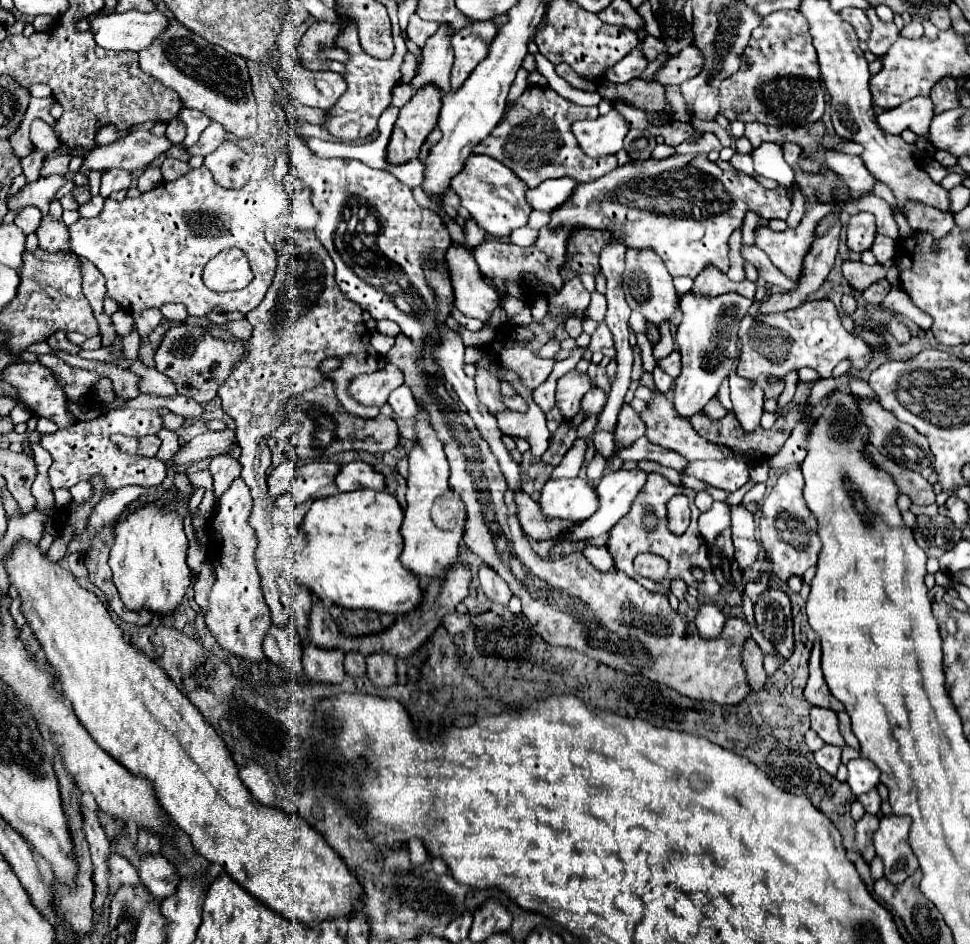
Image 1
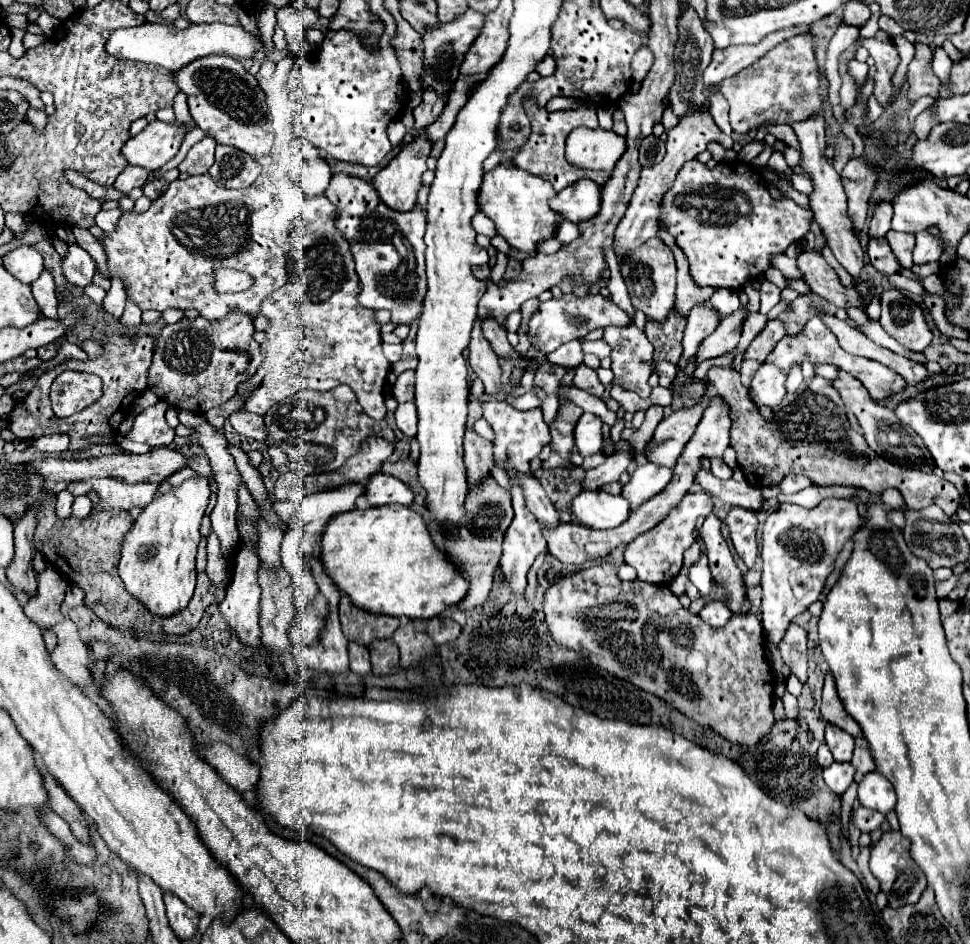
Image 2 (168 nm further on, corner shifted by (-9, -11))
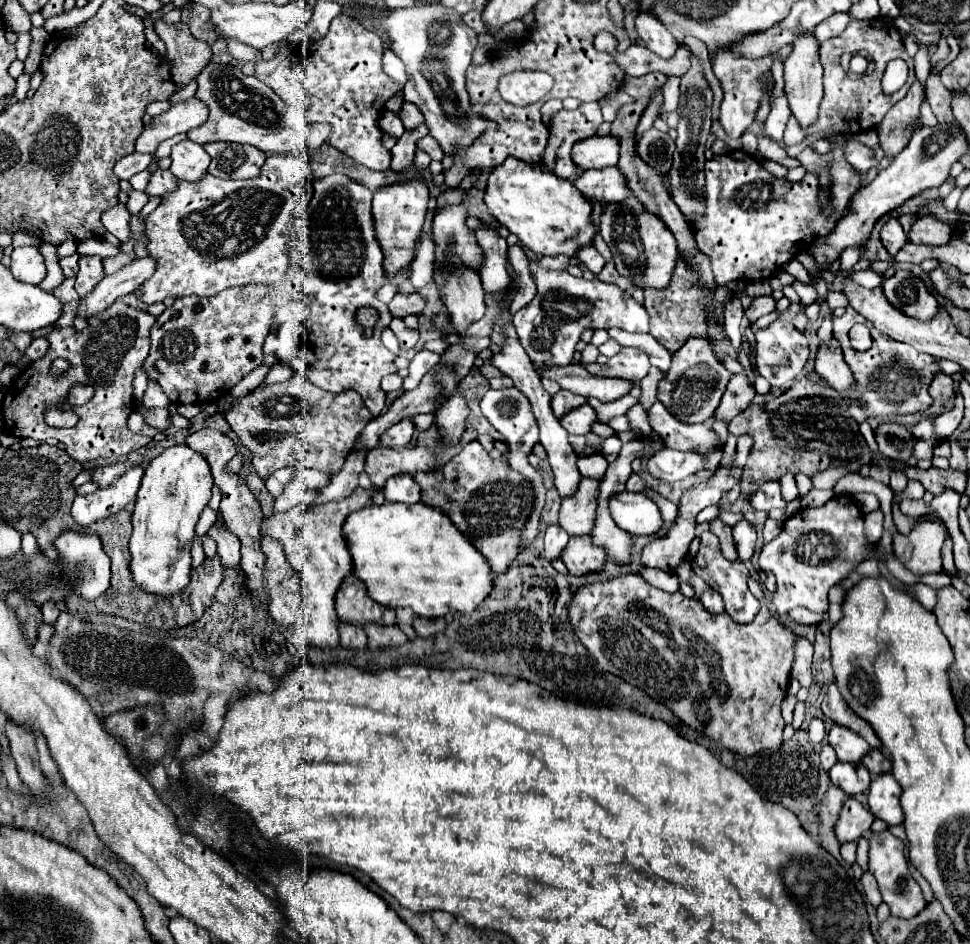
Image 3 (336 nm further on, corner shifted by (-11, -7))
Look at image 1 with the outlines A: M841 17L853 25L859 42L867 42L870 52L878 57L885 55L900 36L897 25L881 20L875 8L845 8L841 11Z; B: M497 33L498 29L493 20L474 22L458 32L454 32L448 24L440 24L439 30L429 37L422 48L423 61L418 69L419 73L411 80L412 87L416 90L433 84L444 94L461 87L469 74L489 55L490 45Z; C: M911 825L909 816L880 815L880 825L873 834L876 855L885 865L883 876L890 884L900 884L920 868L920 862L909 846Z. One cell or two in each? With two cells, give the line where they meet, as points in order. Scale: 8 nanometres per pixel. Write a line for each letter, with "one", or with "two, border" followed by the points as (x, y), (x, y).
A: two, border (865, 10), (864, 12), (871, 27), (867, 41)
B: two, border (454, 32), (449, 41), (453, 50), (453, 61), (449, 72), (450, 89)
C: one

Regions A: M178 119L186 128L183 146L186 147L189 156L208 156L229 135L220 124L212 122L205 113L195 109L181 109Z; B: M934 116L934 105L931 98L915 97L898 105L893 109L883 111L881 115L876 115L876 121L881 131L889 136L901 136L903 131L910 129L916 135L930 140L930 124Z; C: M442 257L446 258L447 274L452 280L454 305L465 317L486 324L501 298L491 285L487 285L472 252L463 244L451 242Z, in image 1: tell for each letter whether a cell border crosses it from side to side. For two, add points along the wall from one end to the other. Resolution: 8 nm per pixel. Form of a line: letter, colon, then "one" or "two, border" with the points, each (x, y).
A: two, border (211, 121), (198, 140), (186, 147)
B: one
C: one

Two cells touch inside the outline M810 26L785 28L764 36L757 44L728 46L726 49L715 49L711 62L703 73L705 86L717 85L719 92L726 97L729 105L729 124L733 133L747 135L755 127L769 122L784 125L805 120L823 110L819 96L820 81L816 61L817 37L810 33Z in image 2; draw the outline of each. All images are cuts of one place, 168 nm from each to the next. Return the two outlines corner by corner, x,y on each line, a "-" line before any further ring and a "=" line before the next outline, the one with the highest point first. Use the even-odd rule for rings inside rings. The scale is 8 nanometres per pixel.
810,26
785,28
764,36
757,44
728,46
726,49
715,49
711,62
703,73
705,86
719,85
722,80
738,74
751,64
761,59
767,52
788,38
810,33
=
811,33
788,38
748,68
722,80
718,89
728,102
733,133
747,135
752,128
769,122
792,125
823,110
815,51
817,40

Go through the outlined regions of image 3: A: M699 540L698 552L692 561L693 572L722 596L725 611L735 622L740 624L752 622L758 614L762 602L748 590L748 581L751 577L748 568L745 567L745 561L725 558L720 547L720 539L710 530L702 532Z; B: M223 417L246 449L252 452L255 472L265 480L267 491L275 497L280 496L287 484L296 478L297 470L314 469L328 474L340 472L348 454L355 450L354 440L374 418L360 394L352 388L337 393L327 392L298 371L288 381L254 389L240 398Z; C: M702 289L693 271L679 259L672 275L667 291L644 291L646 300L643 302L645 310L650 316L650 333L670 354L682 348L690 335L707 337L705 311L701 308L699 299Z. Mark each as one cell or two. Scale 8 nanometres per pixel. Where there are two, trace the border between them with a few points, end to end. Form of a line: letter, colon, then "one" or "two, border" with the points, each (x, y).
A: one
B: two, border (298, 469), (295, 466), (281, 467), (276, 469), (265, 480)
C: one

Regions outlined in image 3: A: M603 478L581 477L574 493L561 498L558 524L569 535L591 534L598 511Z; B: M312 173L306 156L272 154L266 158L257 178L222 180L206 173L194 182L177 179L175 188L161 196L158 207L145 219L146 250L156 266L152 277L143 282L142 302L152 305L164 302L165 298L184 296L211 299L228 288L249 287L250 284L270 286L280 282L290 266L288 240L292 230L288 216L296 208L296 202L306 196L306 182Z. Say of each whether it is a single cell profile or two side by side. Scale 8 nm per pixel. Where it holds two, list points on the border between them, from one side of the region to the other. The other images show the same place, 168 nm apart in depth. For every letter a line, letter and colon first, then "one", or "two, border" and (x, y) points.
A: one
B: one

